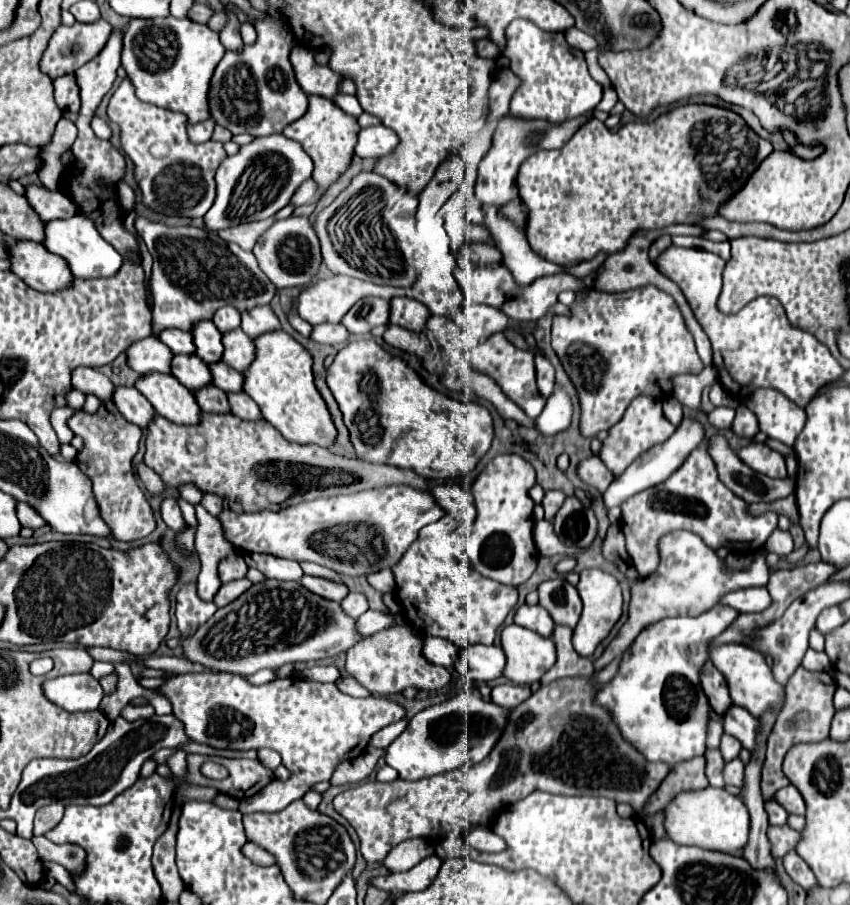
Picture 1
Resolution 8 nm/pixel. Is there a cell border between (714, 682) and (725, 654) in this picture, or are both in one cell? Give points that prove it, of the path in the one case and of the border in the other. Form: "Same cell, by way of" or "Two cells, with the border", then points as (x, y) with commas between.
Two cells, with the border (709, 660), (712, 661), (714, 667), (724, 676), (733, 704)

